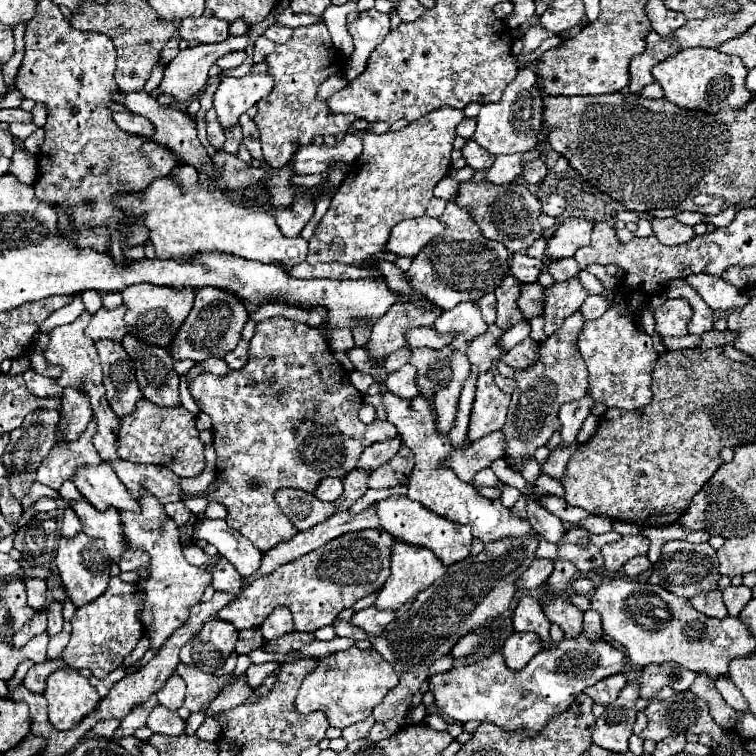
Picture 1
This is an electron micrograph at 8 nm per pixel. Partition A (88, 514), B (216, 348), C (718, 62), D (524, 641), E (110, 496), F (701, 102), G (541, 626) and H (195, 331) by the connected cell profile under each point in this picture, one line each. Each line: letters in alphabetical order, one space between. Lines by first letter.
A
B H
C F
D
E
G

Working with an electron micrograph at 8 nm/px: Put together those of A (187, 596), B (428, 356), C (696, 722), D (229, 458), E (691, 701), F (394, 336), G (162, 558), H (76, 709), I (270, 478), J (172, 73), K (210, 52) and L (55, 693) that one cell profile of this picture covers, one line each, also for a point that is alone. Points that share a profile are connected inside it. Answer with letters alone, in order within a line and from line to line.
A G
B
C E
D I
F
H L
J K

